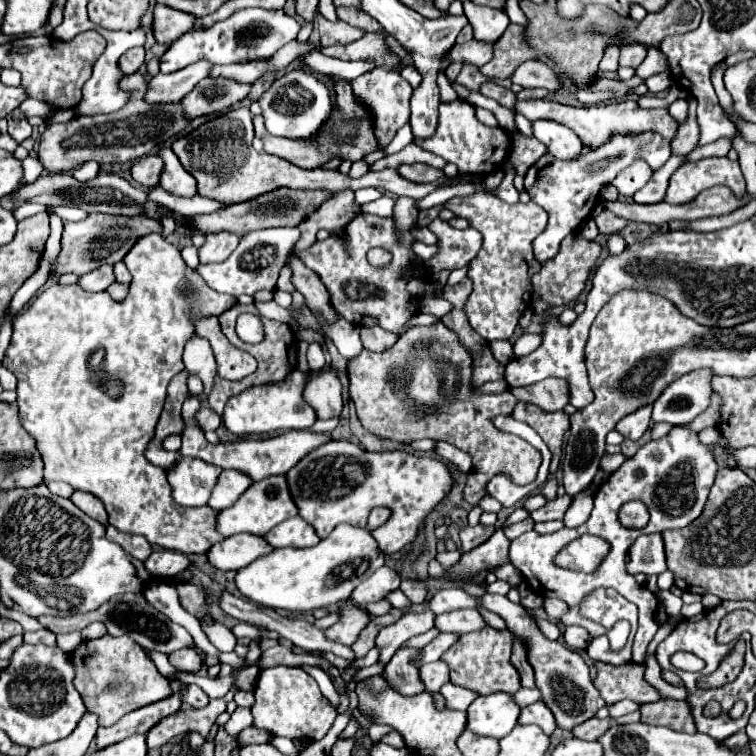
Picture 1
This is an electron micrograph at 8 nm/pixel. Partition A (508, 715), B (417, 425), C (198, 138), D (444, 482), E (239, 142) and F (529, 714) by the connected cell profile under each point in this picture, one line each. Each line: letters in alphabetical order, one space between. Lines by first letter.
A
B
C E
D
F

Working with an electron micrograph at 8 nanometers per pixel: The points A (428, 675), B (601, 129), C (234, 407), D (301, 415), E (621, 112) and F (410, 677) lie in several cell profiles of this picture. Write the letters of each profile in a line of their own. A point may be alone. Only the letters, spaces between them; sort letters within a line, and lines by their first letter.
A
B E
C D
F

